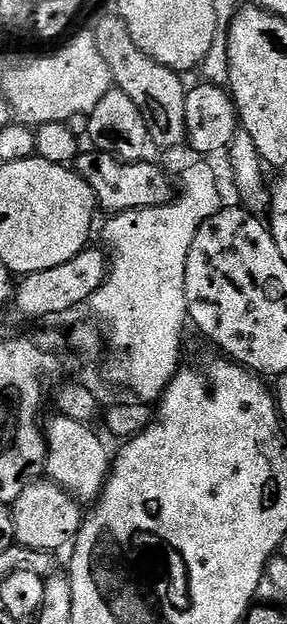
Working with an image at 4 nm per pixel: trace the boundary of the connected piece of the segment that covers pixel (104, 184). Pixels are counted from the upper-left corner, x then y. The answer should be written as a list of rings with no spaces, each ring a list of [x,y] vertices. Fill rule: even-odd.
[[[96,149],[82,150],[75,160],[75,170],[77,174],[91,185],[91,189],[97,198],[97,206],[102,212],[120,213],[123,211],[137,211],[140,207],[165,207],[172,203],[175,198],[175,179],[172,179],[163,168],[160,162],[150,161],[148,163],[124,163],[121,159],[109,155],[105,151]]]

